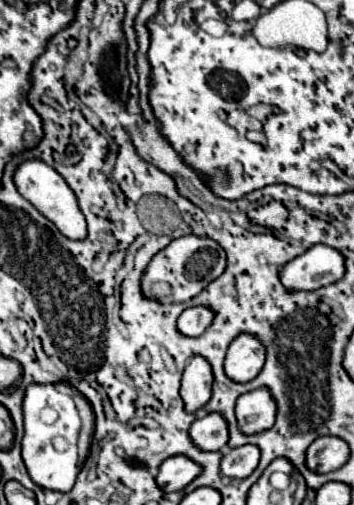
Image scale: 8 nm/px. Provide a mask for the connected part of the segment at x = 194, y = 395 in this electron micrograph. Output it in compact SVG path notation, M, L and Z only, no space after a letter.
M192 357L182 373L180 397L184 401L186 413L196 413L210 401L212 391L212 369L204 357Z

